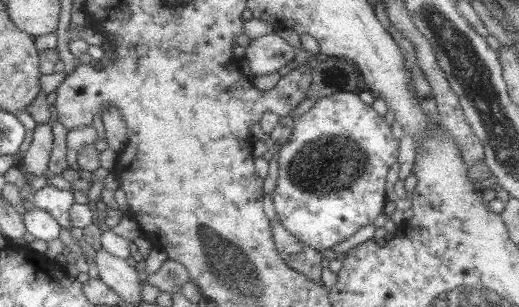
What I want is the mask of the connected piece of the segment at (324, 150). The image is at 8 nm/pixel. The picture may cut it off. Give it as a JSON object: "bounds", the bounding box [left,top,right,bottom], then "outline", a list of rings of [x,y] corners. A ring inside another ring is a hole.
{"bounds":[274,91,398,252],"outline":[[[344,91],[319,98],[306,113],[295,117],[292,138],[278,154],[279,176],[274,190],[277,217],[292,235],[322,252],[344,243],[381,215],[386,173],[396,163],[398,141],[394,141],[383,115],[364,105],[359,94]]]}

